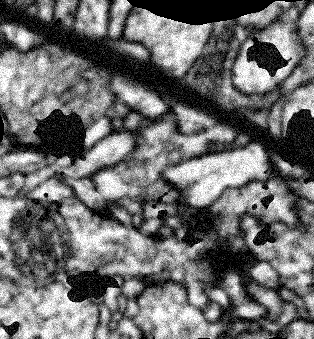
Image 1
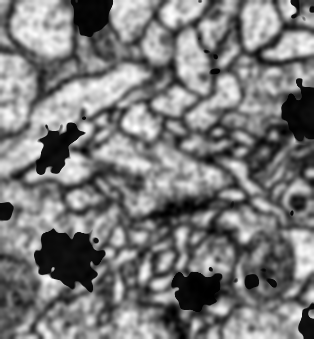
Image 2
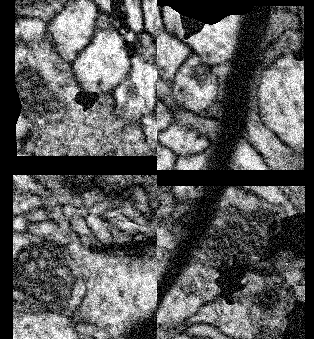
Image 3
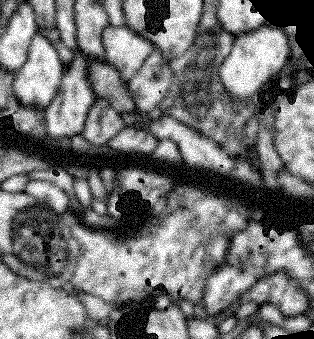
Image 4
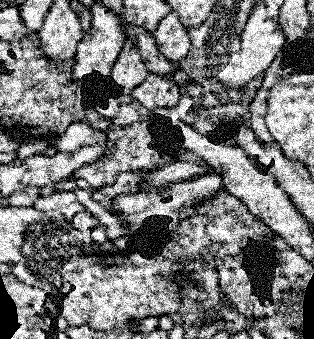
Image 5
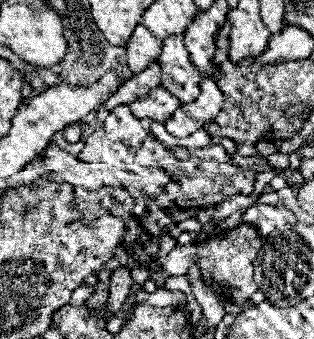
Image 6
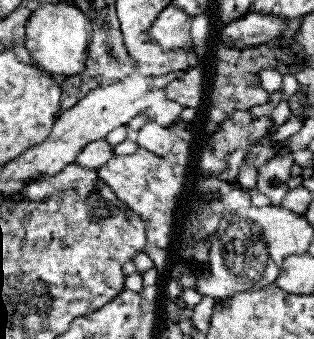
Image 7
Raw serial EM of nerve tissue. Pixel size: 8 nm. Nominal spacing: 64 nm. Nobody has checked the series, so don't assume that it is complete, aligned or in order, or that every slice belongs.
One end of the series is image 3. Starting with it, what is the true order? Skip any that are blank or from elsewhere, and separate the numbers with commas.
3, 4, 5, 1, 6, 2, 7

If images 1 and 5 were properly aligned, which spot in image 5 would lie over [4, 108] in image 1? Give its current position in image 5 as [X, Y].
[0, 90]

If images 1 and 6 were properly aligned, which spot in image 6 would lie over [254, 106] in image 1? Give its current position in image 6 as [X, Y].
[45, 79]

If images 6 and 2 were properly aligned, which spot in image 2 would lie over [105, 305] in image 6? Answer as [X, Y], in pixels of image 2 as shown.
[89, 307]

